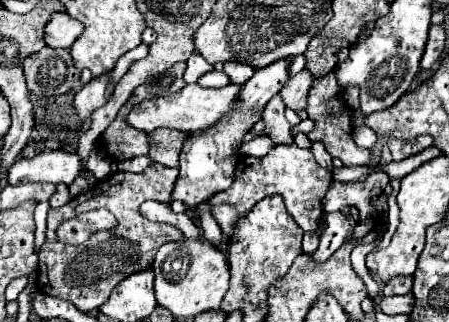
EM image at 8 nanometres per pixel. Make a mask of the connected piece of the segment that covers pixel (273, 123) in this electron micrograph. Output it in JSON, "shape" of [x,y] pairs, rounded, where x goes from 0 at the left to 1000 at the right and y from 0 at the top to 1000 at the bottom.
{"shape":[[[608,301],[590,339],[586,339],[586,376],[590,376],[590,413],[599,419],[599,432],[608,444],[653,444],[653,419],[648,419],[648,388],[635,370],[635,320],[626,314],[626,301]]]}

